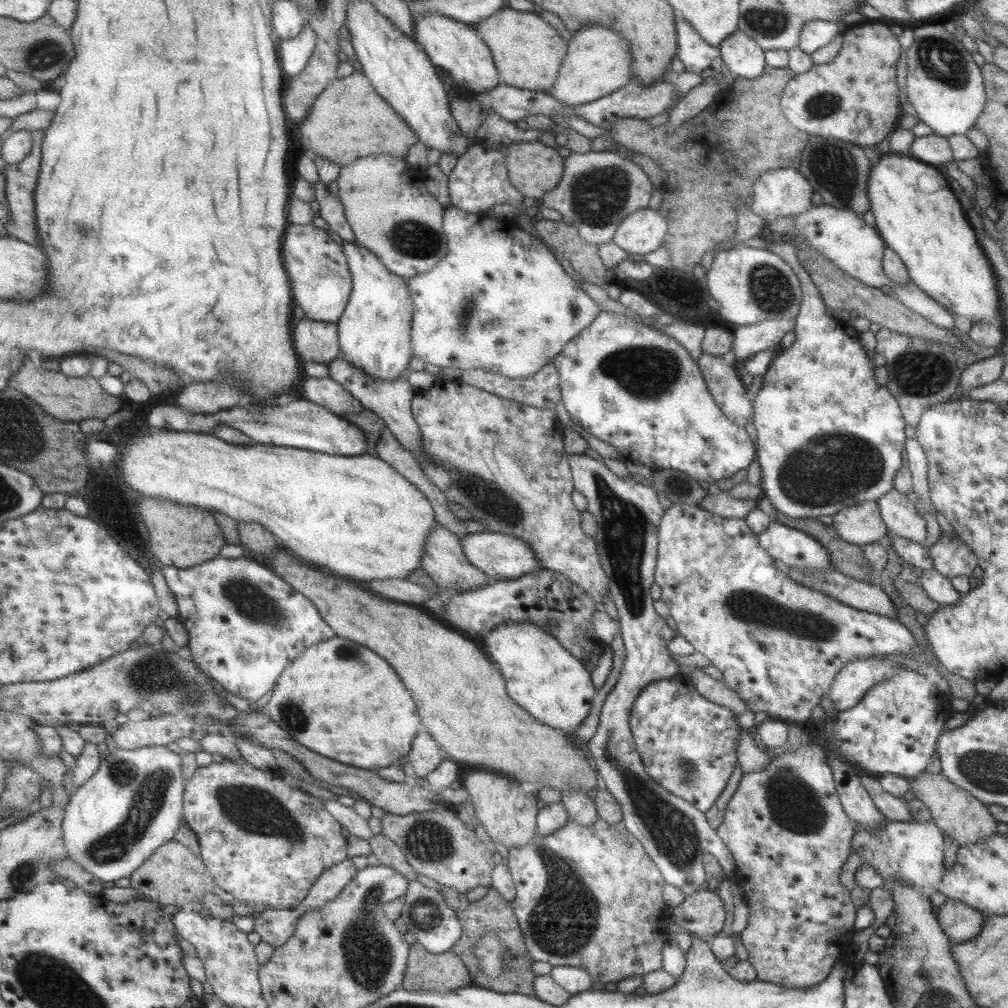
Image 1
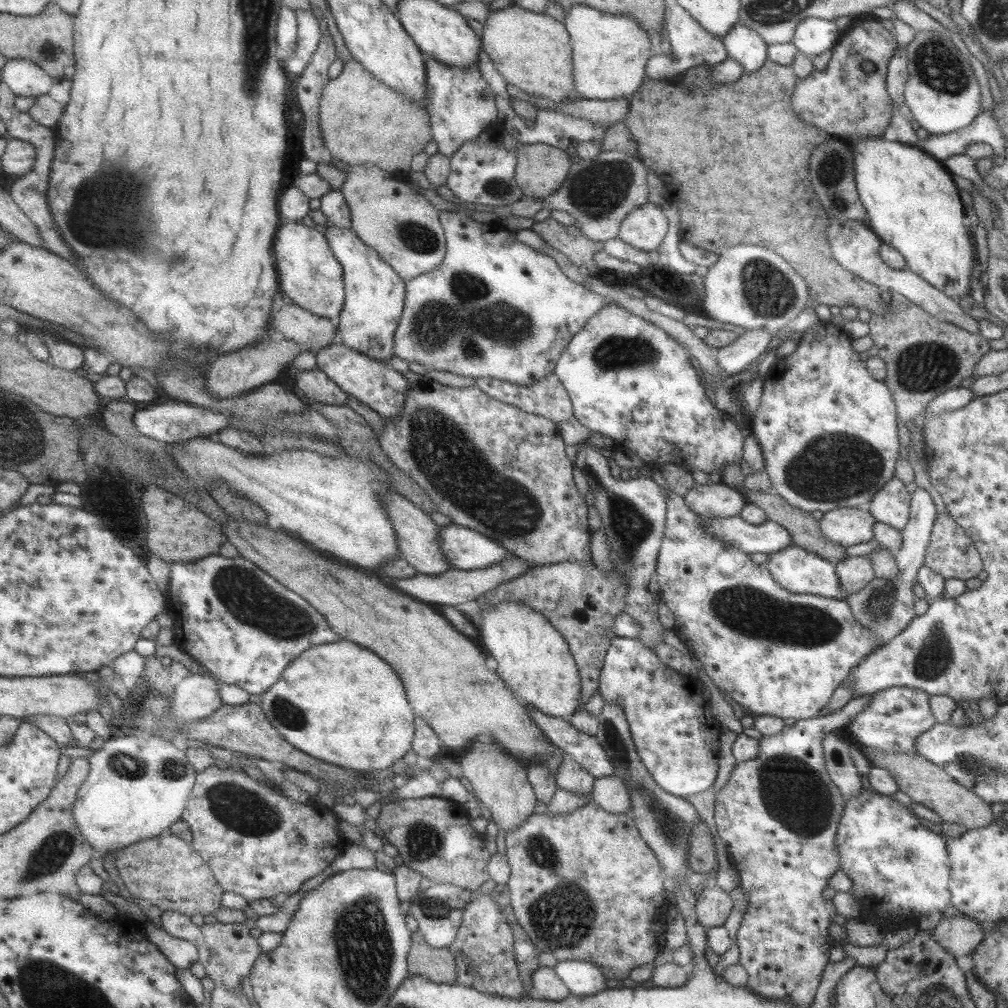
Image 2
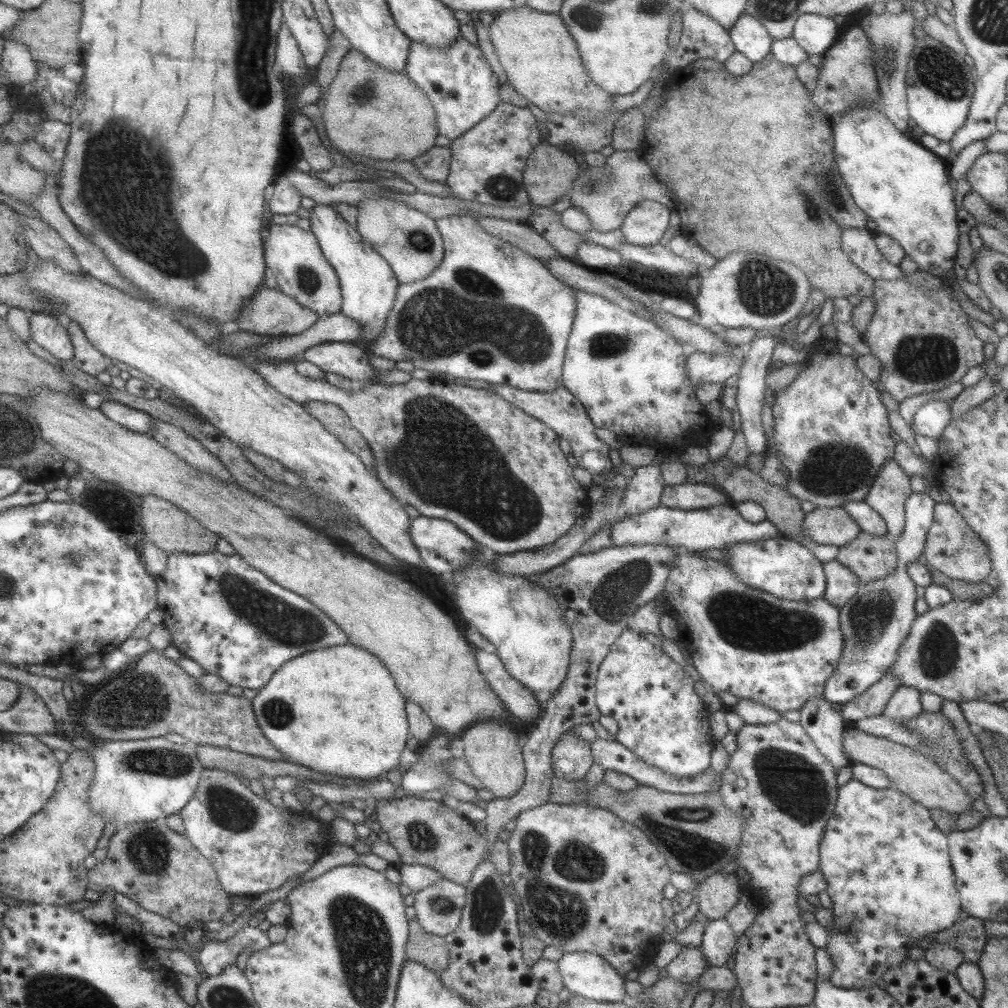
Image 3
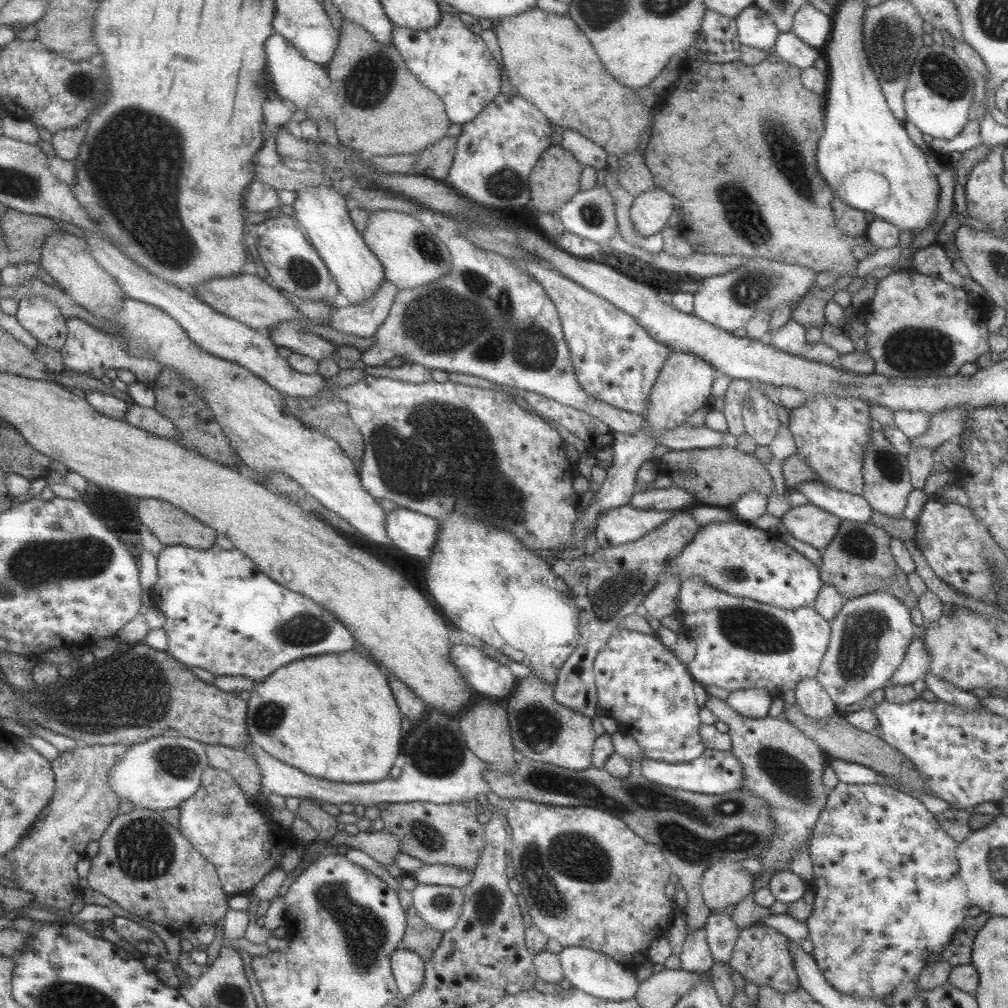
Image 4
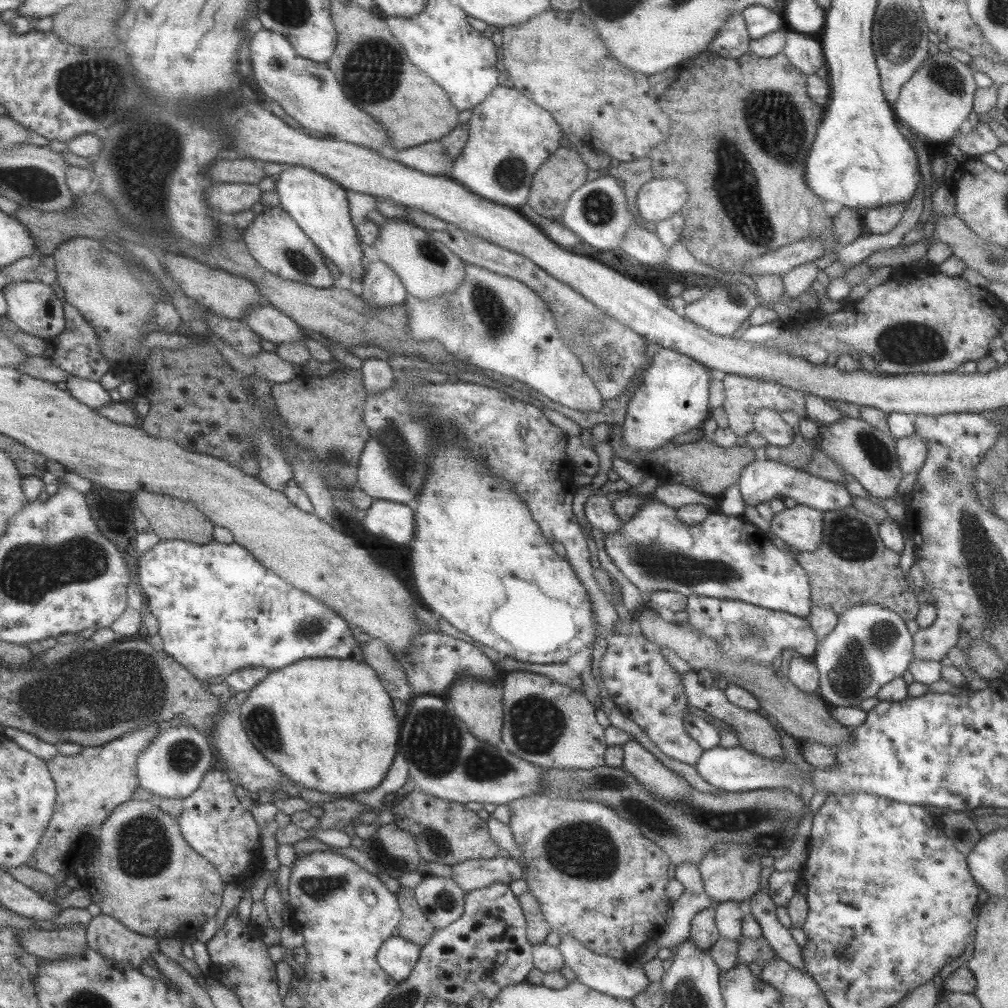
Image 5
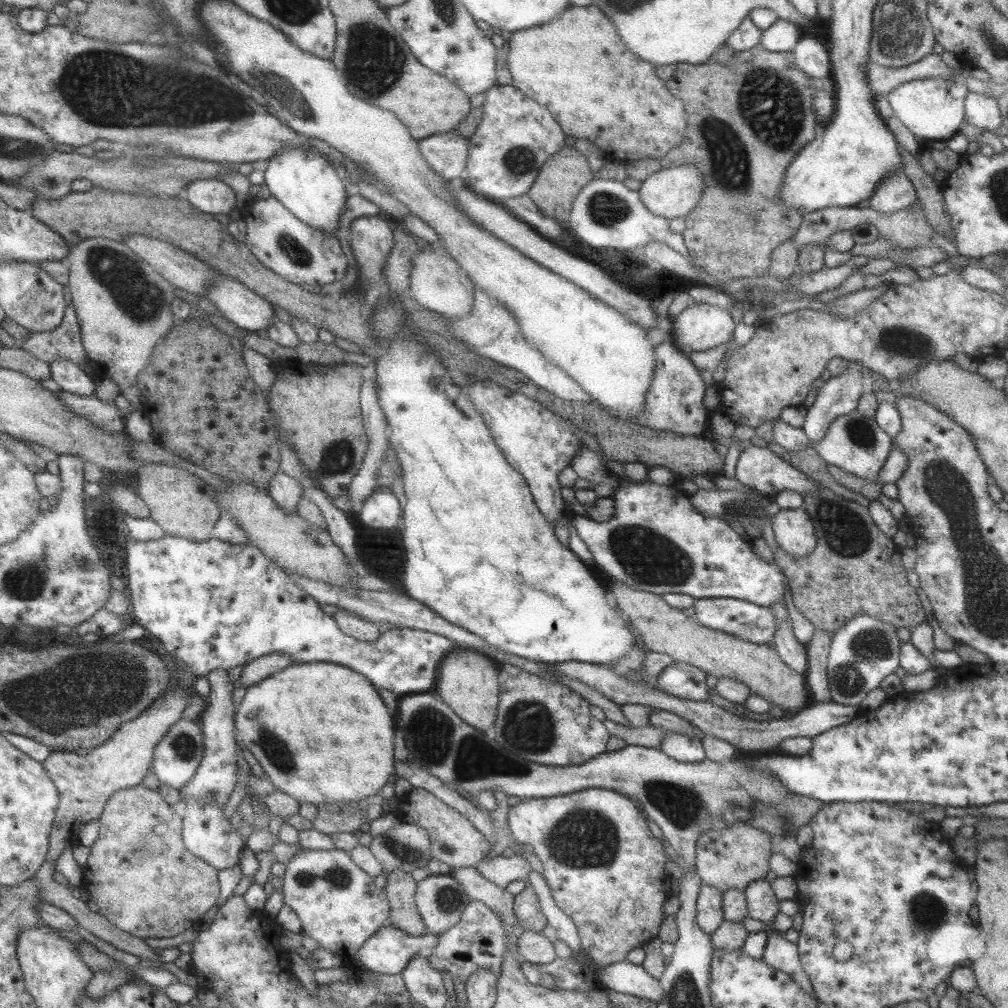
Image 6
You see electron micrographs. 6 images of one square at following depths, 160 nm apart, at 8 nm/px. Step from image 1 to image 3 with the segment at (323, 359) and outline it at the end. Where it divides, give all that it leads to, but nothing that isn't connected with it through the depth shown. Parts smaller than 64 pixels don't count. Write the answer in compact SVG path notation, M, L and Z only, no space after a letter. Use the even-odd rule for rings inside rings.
M259 285L260 289L254 292L254 295L245 302L238 310L234 318L233 326L238 331L245 331L253 334L265 336L284 334L287 336L297 335L307 330L319 315L307 307L295 302L294 298L283 294L279 289L271 289L266 285Z

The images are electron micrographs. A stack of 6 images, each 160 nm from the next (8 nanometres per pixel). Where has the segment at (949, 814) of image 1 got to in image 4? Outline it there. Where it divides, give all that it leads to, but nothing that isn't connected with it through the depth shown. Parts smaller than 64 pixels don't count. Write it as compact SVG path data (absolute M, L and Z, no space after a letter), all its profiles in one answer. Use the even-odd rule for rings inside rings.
M795 702L792 705L785 703L780 717L790 722L801 734L811 738L827 755L861 764L875 770L877 773L895 777L901 786L907 786L909 790L916 790L926 794L926 788L924 788L924 784L922 784L922 780L920 780L920 776L918 776L918 772L916 772L910 760L907 760L901 753L875 735L851 726L842 715L825 717L822 721L812 721L811 717L806 717L803 714L803 711Z

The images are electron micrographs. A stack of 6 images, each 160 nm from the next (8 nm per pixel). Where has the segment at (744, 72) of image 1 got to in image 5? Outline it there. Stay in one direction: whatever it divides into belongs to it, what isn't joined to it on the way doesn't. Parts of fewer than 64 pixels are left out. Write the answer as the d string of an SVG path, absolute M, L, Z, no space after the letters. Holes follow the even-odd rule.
M761 5L746 6L741 15L751 39L760 39L762 36L785 26L780 13Z

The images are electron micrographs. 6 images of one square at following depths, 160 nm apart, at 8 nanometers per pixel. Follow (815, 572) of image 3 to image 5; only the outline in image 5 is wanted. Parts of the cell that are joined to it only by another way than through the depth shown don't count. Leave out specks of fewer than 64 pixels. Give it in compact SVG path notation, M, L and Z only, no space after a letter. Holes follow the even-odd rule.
M655 496L644 497L637 512L623 521L615 531L603 538L605 554L619 572L640 591L672 590L687 597L699 595L708 598L739 600L763 609L787 612L807 617L811 610L809 581L805 571L791 554L771 545L766 534L756 525L735 515L710 512L699 524L686 525L676 517L676 509L667 506Z

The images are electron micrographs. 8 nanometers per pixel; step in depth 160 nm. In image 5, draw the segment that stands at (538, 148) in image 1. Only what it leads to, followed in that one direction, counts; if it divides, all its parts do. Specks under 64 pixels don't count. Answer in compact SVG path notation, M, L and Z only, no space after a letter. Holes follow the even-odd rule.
M557 147L540 165L533 175L526 204L541 216L559 219L570 195L586 180L588 166L574 149Z

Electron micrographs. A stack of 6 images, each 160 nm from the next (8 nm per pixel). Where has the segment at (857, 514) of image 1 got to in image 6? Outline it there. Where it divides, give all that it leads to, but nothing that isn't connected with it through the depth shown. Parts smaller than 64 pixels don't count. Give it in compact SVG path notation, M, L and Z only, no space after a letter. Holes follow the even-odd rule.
M779 509L770 519L772 532L785 554L807 557L816 546L816 537L808 514L802 509Z

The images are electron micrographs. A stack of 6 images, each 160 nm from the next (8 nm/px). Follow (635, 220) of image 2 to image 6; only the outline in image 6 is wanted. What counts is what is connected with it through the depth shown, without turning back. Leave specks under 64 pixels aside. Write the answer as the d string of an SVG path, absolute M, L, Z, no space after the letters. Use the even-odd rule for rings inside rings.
M693 165L670 166L661 168L642 180L641 188L637 191L641 204L651 211L651 214L665 218L681 218L689 214L701 197L704 178Z

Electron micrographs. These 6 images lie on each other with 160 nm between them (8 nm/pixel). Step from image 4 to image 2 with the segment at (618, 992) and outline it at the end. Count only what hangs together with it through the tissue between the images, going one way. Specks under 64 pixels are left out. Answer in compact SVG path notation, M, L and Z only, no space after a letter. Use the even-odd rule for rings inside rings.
M567 959L557 961L554 971L572 995L587 996L607 989L606 978L595 963Z

